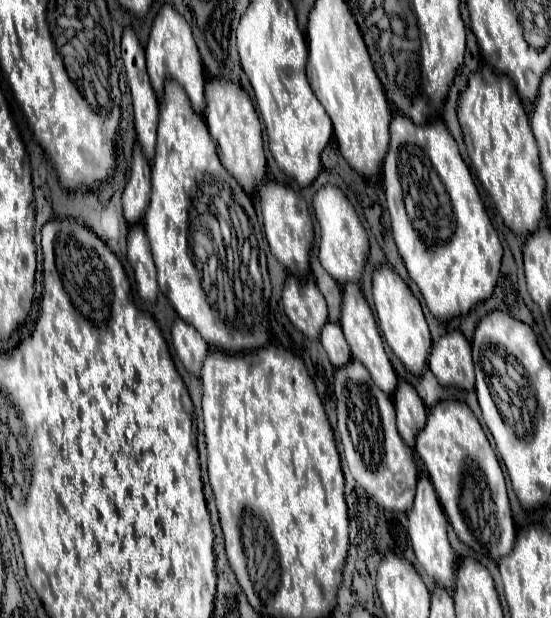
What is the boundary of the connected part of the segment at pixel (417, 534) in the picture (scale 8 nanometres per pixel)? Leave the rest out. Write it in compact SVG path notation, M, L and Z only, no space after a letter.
M422 476L418 480L418 490L416 490L416 500L412 510L408 512L408 536L412 540L414 554L418 562L424 566L424 570L436 580L438 586L444 586L446 590L452 590L454 586L454 566L456 566L456 554L448 542L446 536L446 526L448 520L442 512L442 506L438 502L438 496L434 492L434 486L428 476Z

